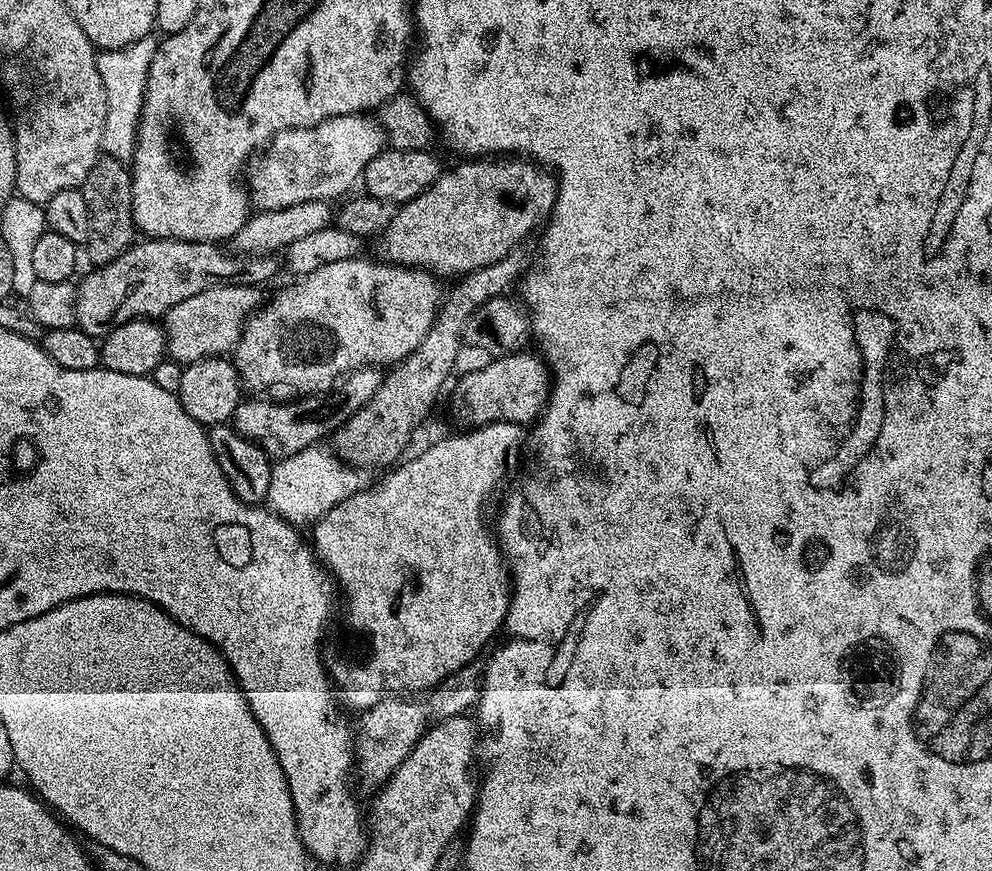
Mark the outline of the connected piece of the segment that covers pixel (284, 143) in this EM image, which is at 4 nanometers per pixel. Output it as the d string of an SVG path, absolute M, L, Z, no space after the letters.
M357 114L355 116L335 116L334 118L326 118L314 126L306 126L305 128L283 128L283 130L280 131L279 134L269 142L269 144L264 145L259 154L251 157L250 163L247 165L246 191L250 197L251 203L255 205L257 209L269 212L270 210L282 210L283 208L289 208L290 206L298 206L298 202L314 202L315 200L336 202L341 198L347 197L349 193L353 191L351 188L354 187L355 184L359 185L361 183L364 170L369 162L371 162L378 153L384 151L386 147L386 133L384 129L380 127L379 123L377 123L375 119L368 119L372 118L369 118L364 114Z

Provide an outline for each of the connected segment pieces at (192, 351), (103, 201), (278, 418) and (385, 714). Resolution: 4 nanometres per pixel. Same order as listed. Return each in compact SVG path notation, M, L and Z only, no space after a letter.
M229 282L218 288L202 290L202 294L186 298L186 302L178 302L178 306L162 318L167 355L187 366L196 360L205 360L207 356L231 353L240 341L244 321L261 307L260 292L259 287L244 282Z
M101 155L79 189L86 198L86 210L90 214L90 230L86 241L88 260L92 266L109 264L131 248L138 236L137 226L132 221L132 173L129 165L123 160L115 160L113 156Z
M379 367L356 368L343 381L344 396L321 394L277 402L267 398L244 398L234 410L230 421L242 438L253 440L273 461L285 460L290 454L298 454L312 444L319 444L329 434L342 427L366 402L374 398L378 386L382 386L384 372Z
M400 694L385 696L374 706L363 709L360 729L354 732L354 776L369 794L383 788L384 783L396 773L398 766L414 750L417 742L430 727L428 709L416 698L405 698Z

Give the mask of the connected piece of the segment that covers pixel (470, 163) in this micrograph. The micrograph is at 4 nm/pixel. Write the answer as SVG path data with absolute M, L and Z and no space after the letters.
M468 158L457 168L441 171L440 176L426 190L422 190L422 194L418 194L418 198L410 198L410 202L399 205L392 220L384 227L384 231L378 236L380 242L379 255L383 257L387 263L402 264L406 268L420 268L423 272L431 272L437 278L445 278L444 276L452 276L451 278L459 278L478 270L482 266L490 266L494 262L501 260L507 252L517 251L521 247L520 243L537 228L547 221L552 214L552 207L556 205L556 182L555 175L547 167L541 166L539 163L533 162L528 158Z

